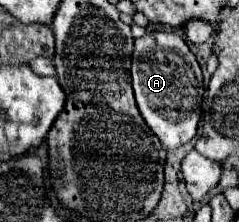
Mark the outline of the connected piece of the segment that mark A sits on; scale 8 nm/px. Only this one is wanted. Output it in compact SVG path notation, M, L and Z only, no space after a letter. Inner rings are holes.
M151 32L135 40L131 80L139 112L165 148L179 148L197 134L203 102L201 68L187 42L175 32Z

